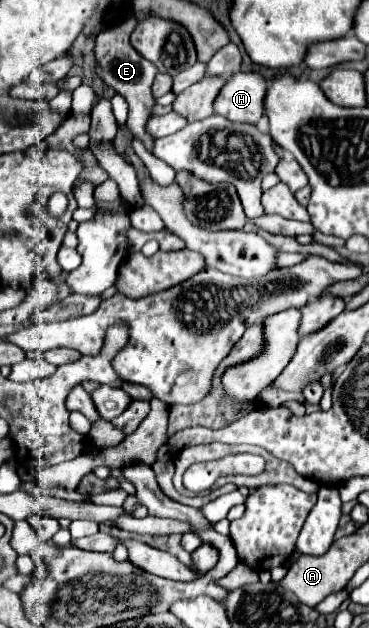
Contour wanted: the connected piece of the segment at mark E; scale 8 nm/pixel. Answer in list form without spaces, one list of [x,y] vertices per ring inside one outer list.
[[[131,18],[131,20],[125,20],[123,24],[119,26],[113,26],[113,30],[105,30],[97,36],[97,42],[95,42],[95,72],[97,76],[107,84],[111,86],[117,94],[121,94],[127,104],[129,104],[129,114],[127,114],[127,128],[131,130],[133,136],[137,136],[139,140],[143,140],[143,144],[147,146],[149,150],[149,144],[153,144],[153,138],[145,132],[145,122],[151,114],[151,108],[153,108],[153,94],[151,94],[151,84],[153,84],[153,78],[157,74],[157,68],[153,68],[153,64],[149,64],[149,60],[145,60],[131,44],[129,44],[129,34],[133,32],[137,20]]]

